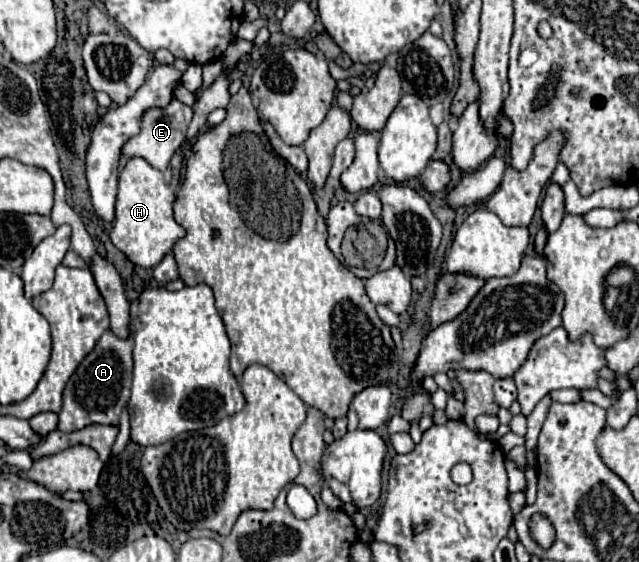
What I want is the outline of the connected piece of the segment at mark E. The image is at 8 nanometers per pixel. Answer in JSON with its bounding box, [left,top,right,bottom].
[122,98,192,170]

